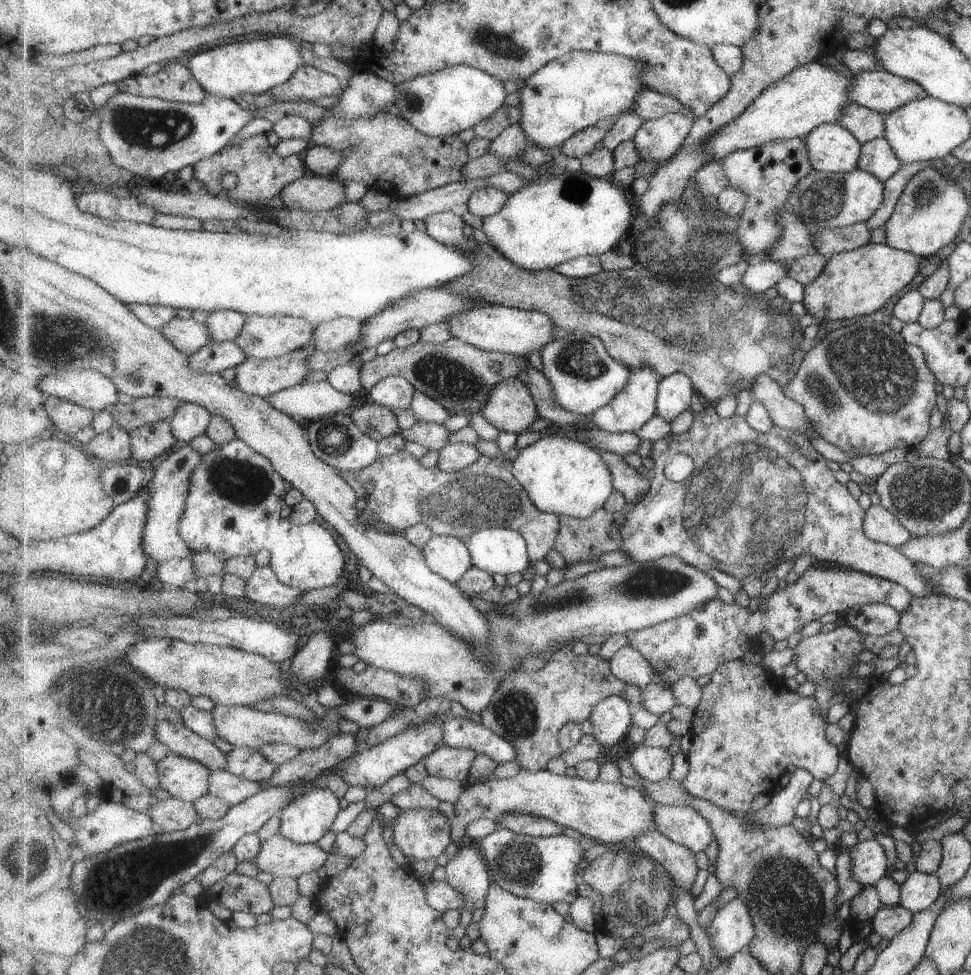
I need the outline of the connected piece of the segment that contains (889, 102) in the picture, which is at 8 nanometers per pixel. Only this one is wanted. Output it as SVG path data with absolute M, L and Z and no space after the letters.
M877 68L854 74L846 97L851 103L886 115L926 95L926 90L919 83Z

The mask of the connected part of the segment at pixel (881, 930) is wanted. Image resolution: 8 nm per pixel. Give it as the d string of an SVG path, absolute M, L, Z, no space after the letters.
M897 904L890 907L879 907L868 921L871 931L888 941L902 928L905 928L911 919L912 912Z

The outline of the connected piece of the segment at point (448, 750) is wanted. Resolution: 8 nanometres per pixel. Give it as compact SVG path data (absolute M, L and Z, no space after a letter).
M445 745L425 758L423 764L429 775L466 782L477 753L473 749Z

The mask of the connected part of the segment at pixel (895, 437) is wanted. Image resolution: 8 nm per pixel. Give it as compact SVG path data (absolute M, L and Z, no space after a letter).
M855 317L854 321L850 322L848 325L837 328L833 330L833 332L829 332L829 334L823 338L821 344L812 346L807 352L805 360L803 360L794 380L783 389L789 398L796 400L805 407L805 414L814 425L814 430L825 442L837 446L841 452L845 452L849 457L862 457L865 455L878 455L889 449L906 449L909 448L909 446L914 447L923 440L923 437L930 432L929 412L931 412L931 408L935 406L935 390L933 390L935 379L934 373L930 370L930 367L926 365L926 357L923 351L918 346L907 343L900 333L891 331L889 325L875 321L868 322L863 317Z

